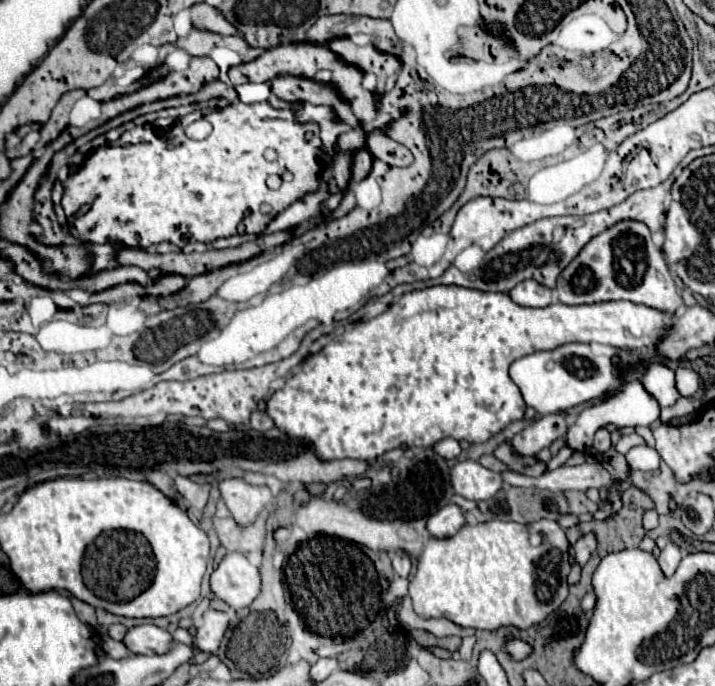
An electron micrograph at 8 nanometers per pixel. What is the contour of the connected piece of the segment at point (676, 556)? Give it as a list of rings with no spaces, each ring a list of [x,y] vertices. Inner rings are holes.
[[[668,543],[662,551],[660,551],[660,555],[658,555],[658,563],[662,565],[662,571],[666,573],[666,575],[670,575],[670,573],[674,573],[674,569],[678,567],[678,563],[680,563],[680,559],[682,559],[682,551],[680,551],[680,547],[676,545],[676,543]]]

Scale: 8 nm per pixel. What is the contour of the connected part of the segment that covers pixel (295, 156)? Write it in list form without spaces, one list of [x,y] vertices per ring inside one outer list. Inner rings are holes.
[[[236,101],[236,103],[232,103],[232,105],[224,107],[224,109],[208,109],[206,107],[206,109],[196,109],[186,117],[154,119],[152,123],[146,123],[142,127],[134,127],[134,129],[126,131],[114,143],[106,143],[106,145],[96,147],[84,159],[82,167],[72,167],[70,169],[70,177],[64,183],[66,191],[64,191],[64,197],[62,197],[62,207],[64,207],[64,213],[66,213],[68,225],[70,225],[70,233],[74,237],[78,237],[80,241],[90,241],[90,243],[114,243],[114,241],[120,241],[120,243],[124,243],[126,247],[132,247],[132,249],[146,249],[146,247],[162,243],[162,241],[170,241],[170,243],[174,243],[178,247],[184,247],[184,243],[196,243],[196,241],[212,243],[212,241],[216,241],[220,237],[232,237],[232,235],[240,235],[240,233],[256,233],[256,235],[260,235],[280,211],[284,211],[296,199],[302,199],[306,193],[318,191],[318,187],[320,187],[318,177],[320,177],[320,171],[322,171],[320,157],[322,157],[322,139],[320,139],[318,123],[298,123],[292,109],[274,109],[266,101],[264,103],[252,103],[252,105],[244,105],[244,103]],[[196,119],[206,119],[212,125],[212,133],[204,141],[192,141],[184,133],[184,129]],[[270,173],[274,173],[274,175],[278,175],[282,179],[282,185],[276,191],[268,189],[268,185],[266,185],[266,179],[268,179]]]

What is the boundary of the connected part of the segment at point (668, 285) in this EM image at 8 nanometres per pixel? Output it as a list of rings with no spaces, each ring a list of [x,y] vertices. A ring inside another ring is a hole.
[[[634,219],[618,221],[610,229],[590,239],[560,273],[556,283],[556,297],[560,303],[568,305],[626,299],[670,315],[680,305],[684,305],[662,253],[652,243],[648,227]]]

